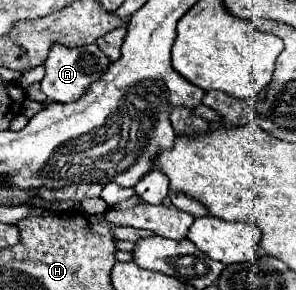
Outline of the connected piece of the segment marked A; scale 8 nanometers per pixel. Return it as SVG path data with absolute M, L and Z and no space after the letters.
M54 44L44 66L46 66L46 76L40 84L48 102L74 102L84 96L90 84L100 80L100 76L108 70L110 60L96 44L88 44L82 48L66 48L66 46Z

